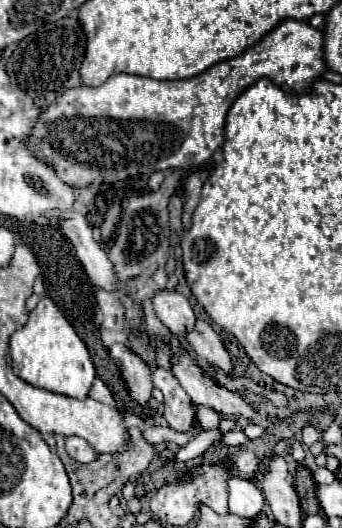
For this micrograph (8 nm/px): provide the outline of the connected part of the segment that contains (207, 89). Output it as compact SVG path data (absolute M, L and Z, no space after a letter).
M286 19L242 55L216 63L208 71L190 79L156 81L150 77L120 73L112 75L100 87L78 85L64 91L48 109L38 115L32 133L24 139L24 145L32 151L32 155L36 155L38 161L52 167L60 181L72 189L90 187L94 181L116 183L164 169L190 169L192 165L198 167L208 161L212 153L224 143L226 113L242 91L246 91L258 79L266 77L286 93L308 93L312 83L326 71L322 47L324 35L320 29L310 27L306 21Z

